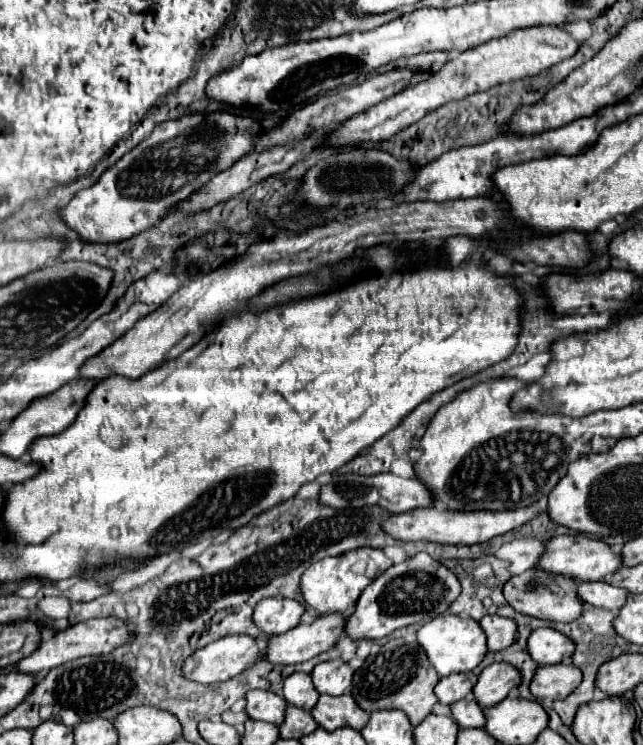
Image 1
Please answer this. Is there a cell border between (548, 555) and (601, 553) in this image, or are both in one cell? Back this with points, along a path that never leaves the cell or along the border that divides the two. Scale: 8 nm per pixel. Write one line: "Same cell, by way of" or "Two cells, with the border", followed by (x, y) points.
Same cell, by way of (582, 559), (601, 554)

